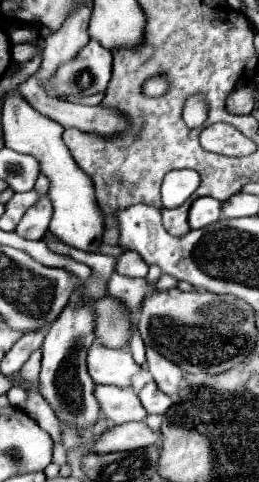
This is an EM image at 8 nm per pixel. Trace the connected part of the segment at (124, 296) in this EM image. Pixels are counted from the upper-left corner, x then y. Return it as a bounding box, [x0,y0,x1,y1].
[106,272,154,312]

